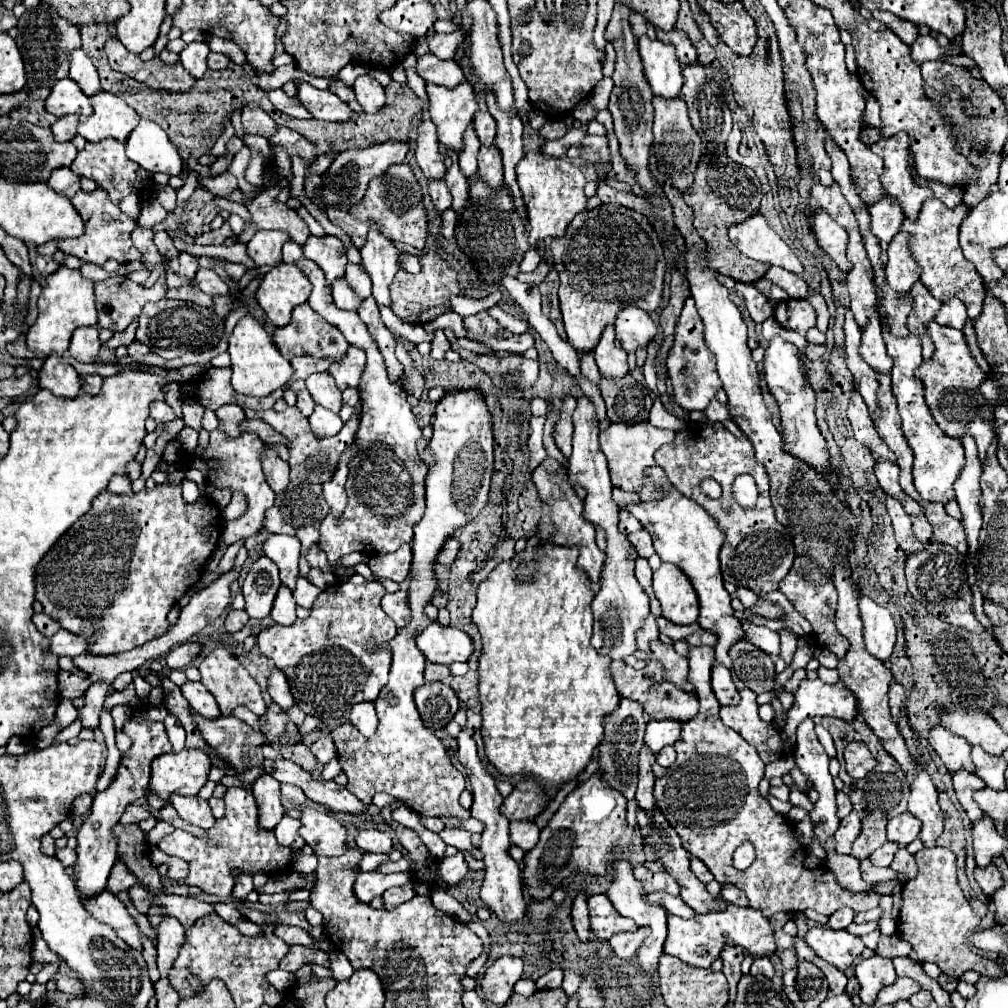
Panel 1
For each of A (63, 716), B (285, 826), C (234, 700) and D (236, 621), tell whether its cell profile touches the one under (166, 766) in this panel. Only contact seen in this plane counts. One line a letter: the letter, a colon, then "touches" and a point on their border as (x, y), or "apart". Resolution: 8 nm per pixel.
A: apart
B: apart
C: apart
D: apart

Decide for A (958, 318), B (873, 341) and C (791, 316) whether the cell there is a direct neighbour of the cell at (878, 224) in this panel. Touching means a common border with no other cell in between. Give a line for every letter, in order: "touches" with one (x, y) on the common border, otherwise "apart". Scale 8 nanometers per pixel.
A: apart
B: apart
C: apart

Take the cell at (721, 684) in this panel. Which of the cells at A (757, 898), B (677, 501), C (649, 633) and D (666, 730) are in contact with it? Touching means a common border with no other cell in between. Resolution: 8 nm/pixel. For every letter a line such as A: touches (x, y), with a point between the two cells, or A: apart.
A: touches (712, 687)
B: touches (723, 665)
C: apart
D: apart

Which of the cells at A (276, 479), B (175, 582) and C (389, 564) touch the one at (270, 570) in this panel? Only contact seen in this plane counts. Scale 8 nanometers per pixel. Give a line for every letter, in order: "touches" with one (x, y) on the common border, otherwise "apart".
A: apart
B: apart
C: apart

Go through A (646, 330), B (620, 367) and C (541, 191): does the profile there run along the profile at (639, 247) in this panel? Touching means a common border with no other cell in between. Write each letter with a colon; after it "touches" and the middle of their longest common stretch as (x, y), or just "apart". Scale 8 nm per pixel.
A: touches (627, 307)
B: touches (601, 335)
C: touches (567, 227)

